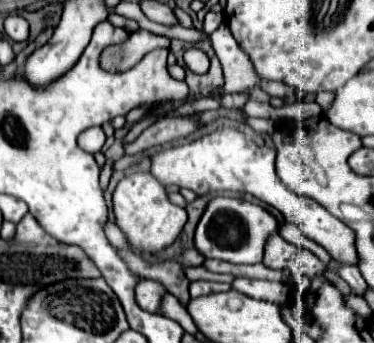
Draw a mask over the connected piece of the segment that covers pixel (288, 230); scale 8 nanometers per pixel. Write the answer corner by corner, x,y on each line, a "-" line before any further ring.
284,223
284,225
280,227
280,237
284,237
286,241
290,241
290,243
296,245
296,247
302,247
302,249
312,251
312,253
318,257
318,249
316,249
316,247
320,247
320,245
318,245
316,241
312,241
310,237
306,237
304,233
300,233
300,227
298,227
298,225

